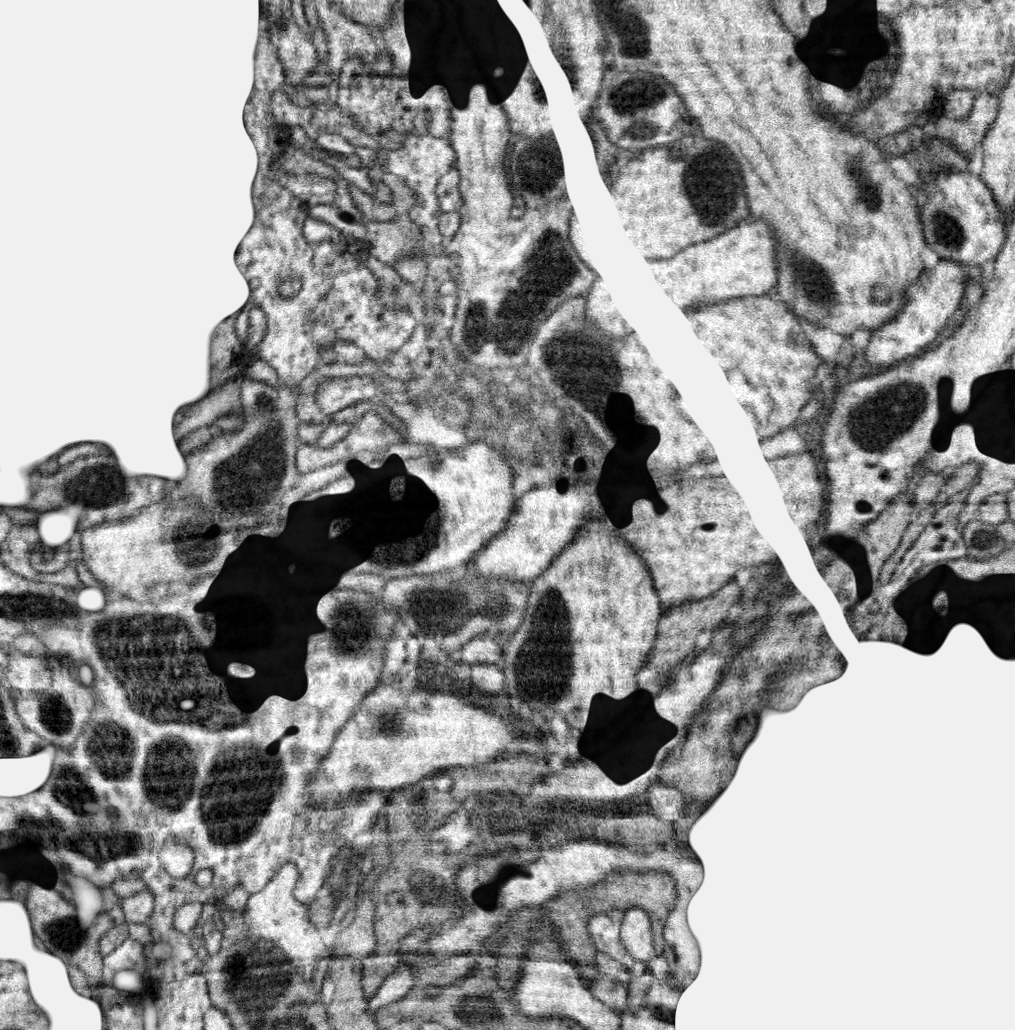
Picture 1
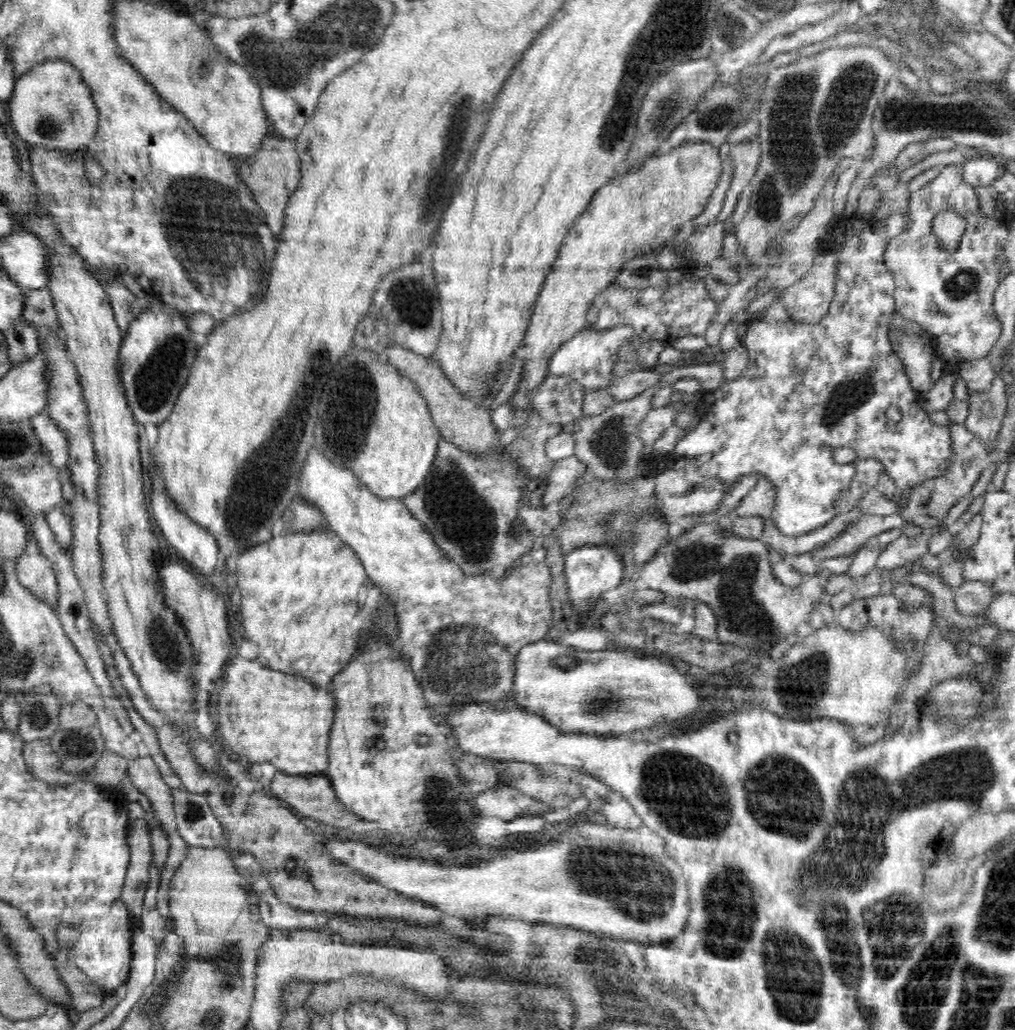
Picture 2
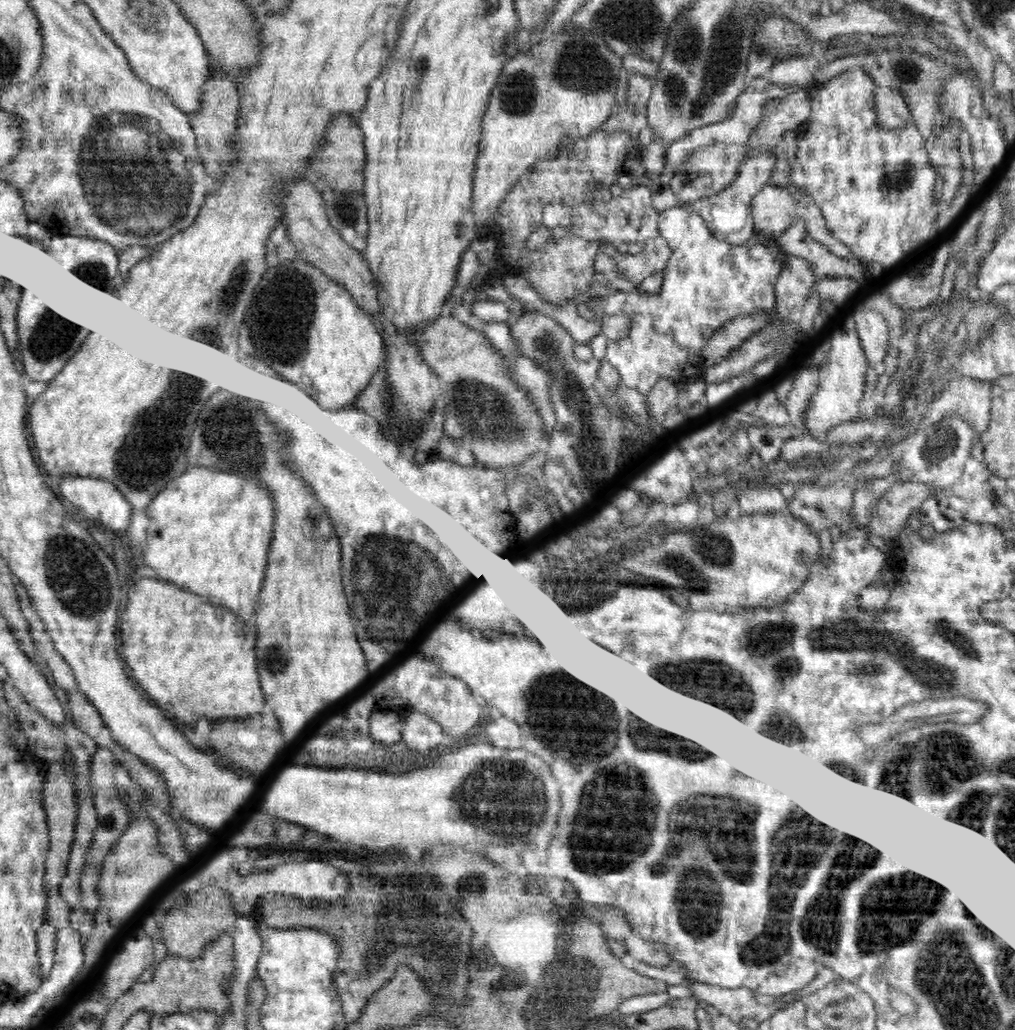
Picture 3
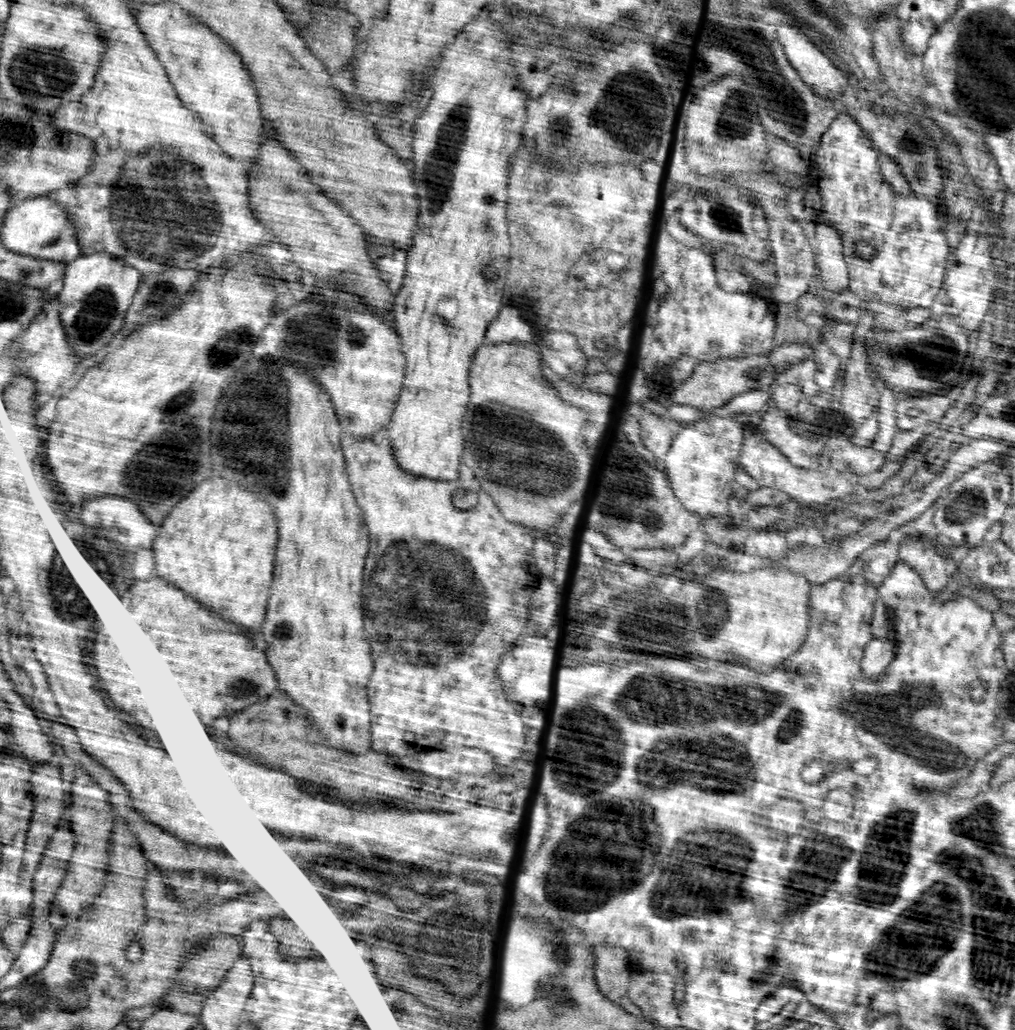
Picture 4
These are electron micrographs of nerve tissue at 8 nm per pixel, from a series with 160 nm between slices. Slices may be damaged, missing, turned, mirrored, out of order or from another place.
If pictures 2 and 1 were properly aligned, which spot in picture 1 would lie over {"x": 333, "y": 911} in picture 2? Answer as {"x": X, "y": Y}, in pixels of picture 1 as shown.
{"x": 657, "y": 782}

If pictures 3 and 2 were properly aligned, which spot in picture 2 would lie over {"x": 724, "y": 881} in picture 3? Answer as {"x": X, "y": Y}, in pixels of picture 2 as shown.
{"x": 825, "y": 974}

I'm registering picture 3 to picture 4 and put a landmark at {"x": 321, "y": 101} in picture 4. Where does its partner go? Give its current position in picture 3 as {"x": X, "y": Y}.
{"x": 283, "y": 69}

